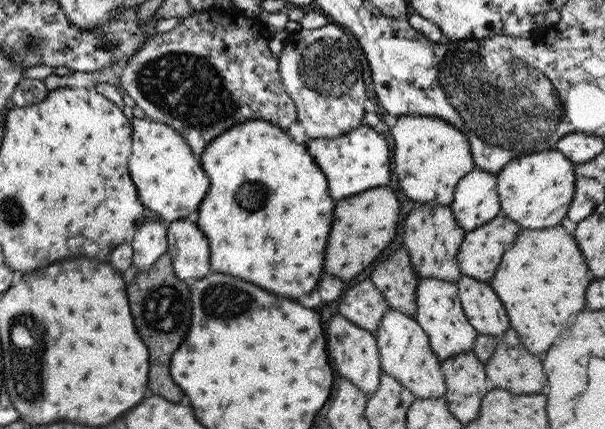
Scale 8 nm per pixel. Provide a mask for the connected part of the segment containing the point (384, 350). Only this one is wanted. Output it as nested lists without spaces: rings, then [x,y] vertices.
[[[390,309],[382,315],[375,332],[379,363],[382,372],[394,377],[415,398],[438,398],[445,393],[445,382],[440,368],[440,361],[429,347],[426,333],[415,322],[415,317]]]

